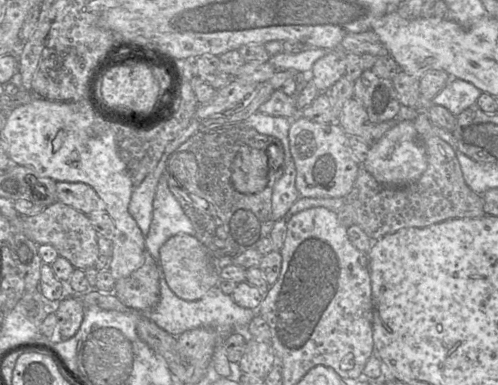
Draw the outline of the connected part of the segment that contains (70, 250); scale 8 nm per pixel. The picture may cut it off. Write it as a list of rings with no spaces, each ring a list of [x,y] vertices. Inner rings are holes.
[[[56,201],[34,216],[19,215],[16,220],[11,222],[16,230],[22,232],[36,244],[52,245],[58,255],[67,259],[75,269],[85,270],[94,267],[99,257],[99,234],[92,226],[88,215],[62,202]]]

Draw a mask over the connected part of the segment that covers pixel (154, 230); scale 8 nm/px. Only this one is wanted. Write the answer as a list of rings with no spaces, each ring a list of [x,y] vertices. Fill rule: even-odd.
[[[162,174],[153,200],[151,225],[148,234],[145,236],[147,252],[159,263],[161,246],[177,234],[189,234],[195,237],[196,232],[191,220],[171,193],[167,177]]]

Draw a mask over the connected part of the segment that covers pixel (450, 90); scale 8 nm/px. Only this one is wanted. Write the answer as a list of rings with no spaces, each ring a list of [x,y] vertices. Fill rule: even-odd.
[[[452,78],[447,85],[433,98],[432,105],[442,106],[453,115],[458,116],[468,107],[476,104],[482,91],[473,84]]]

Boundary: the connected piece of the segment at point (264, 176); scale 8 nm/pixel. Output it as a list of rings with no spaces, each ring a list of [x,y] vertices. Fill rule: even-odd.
[[[242,146],[236,153],[231,172],[231,182],[244,194],[255,194],[268,184],[268,157],[264,150]]]

